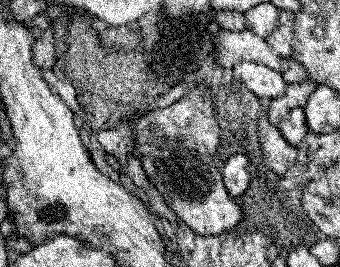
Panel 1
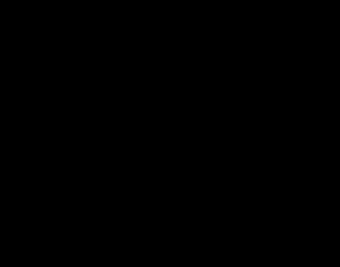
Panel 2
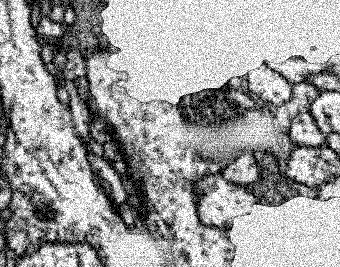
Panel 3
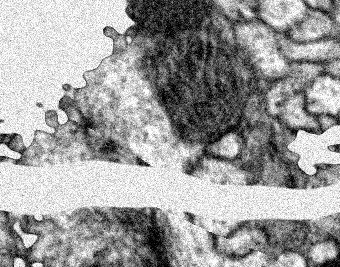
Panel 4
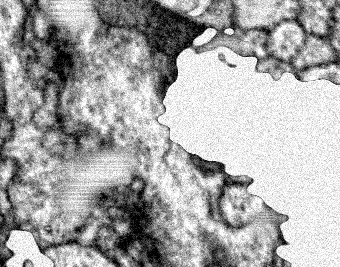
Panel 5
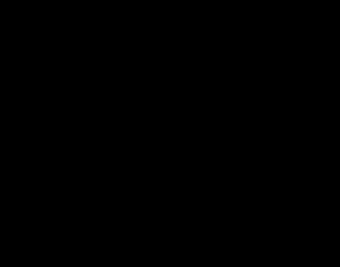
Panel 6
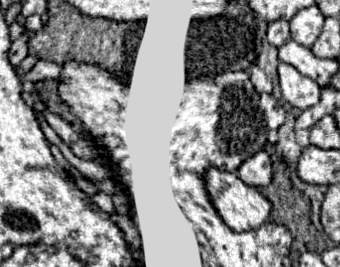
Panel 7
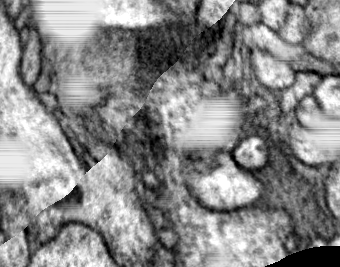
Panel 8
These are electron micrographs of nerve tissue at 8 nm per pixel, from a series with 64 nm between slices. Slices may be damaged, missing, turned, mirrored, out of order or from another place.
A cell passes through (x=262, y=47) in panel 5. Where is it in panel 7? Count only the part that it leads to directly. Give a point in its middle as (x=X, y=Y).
(x=277, y=34)

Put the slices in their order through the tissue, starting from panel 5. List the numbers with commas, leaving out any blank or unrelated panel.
5, 4, 3, 7, 8, 1

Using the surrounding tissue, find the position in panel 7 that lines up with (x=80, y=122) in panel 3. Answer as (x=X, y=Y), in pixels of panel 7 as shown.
(x=41, y=122)

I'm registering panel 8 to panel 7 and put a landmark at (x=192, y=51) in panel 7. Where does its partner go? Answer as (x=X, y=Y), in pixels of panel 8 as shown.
(x=151, y=60)

